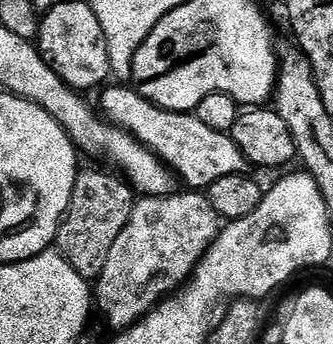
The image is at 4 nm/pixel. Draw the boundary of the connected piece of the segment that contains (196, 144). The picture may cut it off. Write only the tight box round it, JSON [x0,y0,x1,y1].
[97,84,248,192]

